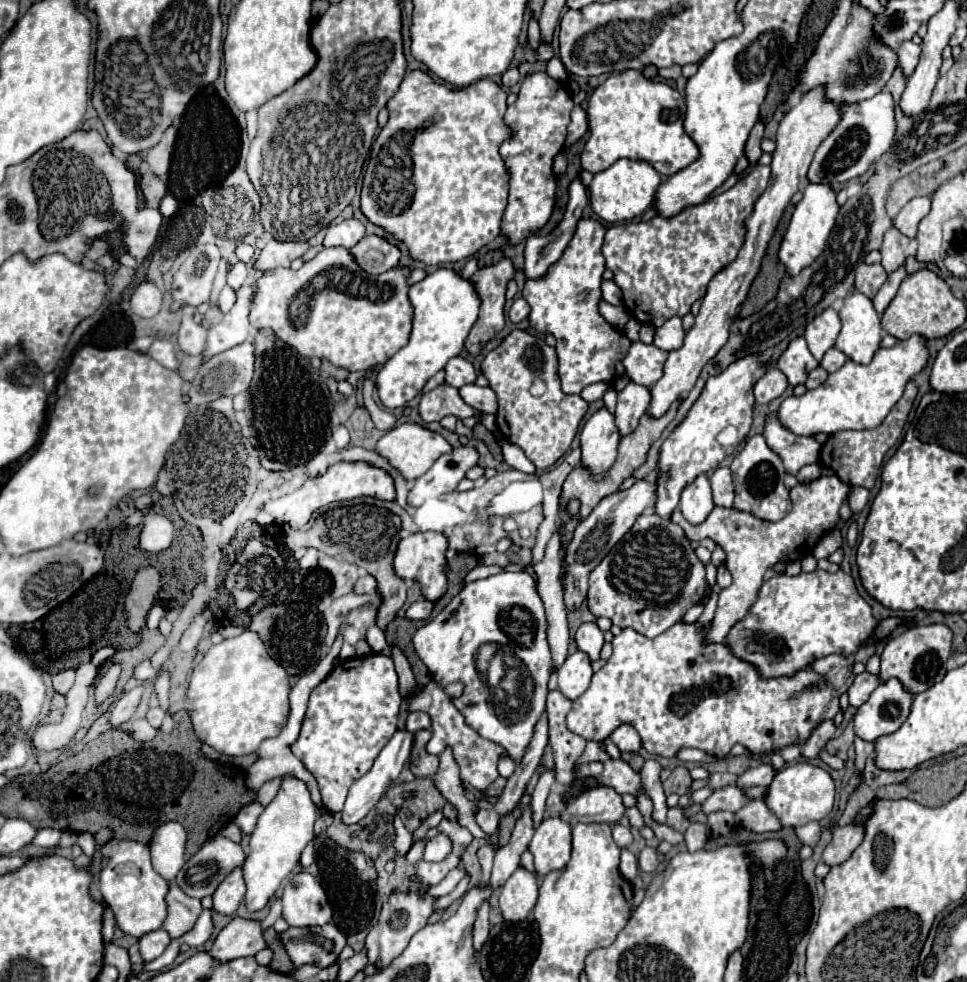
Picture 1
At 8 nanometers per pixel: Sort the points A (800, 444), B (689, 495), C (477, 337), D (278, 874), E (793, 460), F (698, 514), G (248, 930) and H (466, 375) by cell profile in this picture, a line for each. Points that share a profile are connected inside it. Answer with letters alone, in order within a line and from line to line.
A E
B F
C
D
G
H

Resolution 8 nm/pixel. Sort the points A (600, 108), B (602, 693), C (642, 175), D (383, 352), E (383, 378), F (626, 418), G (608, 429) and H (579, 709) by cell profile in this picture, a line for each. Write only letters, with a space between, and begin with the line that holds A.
A
B H
C
D
E
F
G

